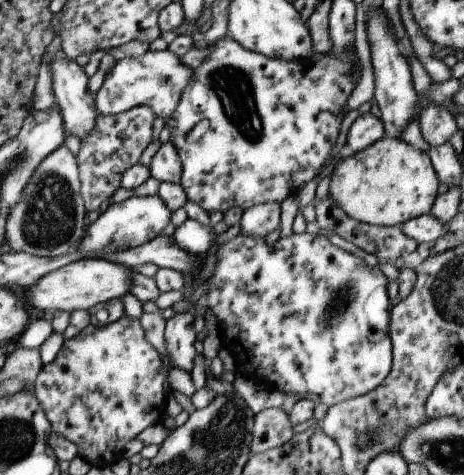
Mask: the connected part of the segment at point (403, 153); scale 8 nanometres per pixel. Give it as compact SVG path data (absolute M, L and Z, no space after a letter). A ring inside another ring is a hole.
M385 136L382 140L374 142L372 146L340 160L331 174L328 194L333 202L336 202L350 218L370 225L402 226L407 220L430 213L439 195L440 181L436 176L429 154L397 138Z

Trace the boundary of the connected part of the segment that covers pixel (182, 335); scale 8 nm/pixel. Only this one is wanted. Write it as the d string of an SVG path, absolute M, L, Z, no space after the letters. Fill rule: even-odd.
M190 311L176 313L165 326L166 350L171 364L191 373L198 354L194 348L197 334L194 331L194 315Z

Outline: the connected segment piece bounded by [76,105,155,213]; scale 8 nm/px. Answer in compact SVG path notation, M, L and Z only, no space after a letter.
M140 105L119 115L96 116L96 126L90 136L81 140L78 162L80 194L87 212L98 210L121 187L121 178L131 166L138 163L144 150L152 143L155 116L148 106Z

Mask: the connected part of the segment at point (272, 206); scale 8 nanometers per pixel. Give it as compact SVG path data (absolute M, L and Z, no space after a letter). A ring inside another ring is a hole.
M267 202L257 204L243 211L240 224L240 236L266 238L281 223L281 204Z

